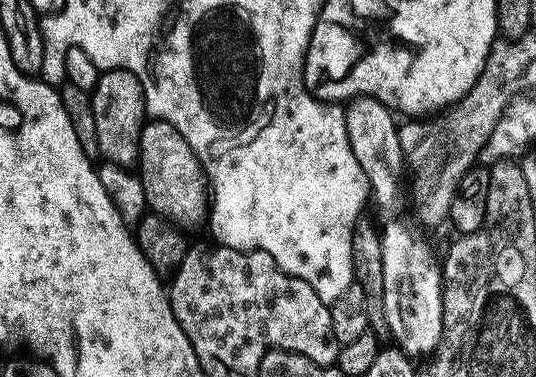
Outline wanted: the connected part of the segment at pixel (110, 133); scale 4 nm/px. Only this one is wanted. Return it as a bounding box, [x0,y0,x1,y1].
[90,70,146,167]

